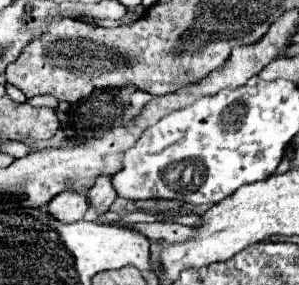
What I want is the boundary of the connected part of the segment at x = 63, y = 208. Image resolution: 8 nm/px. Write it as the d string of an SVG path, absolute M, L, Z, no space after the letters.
M64 191L62 195L56 195L46 205L46 211L62 223L74 223L84 219L86 209L88 209L88 197L72 193L72 191Z

